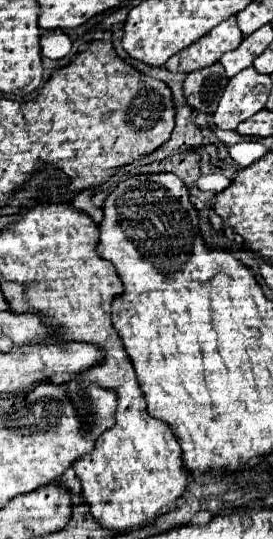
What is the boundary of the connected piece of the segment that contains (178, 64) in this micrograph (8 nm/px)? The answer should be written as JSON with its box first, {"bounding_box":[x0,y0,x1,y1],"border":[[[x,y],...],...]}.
{"bounding_box":[163,19,243,73],"border":[[[225,19],[219,27],[211,29],[203,39],[195,41],[187,51],[179,51],[179,55],[173,55],[163,67],[169,71],[181,71],[191,73],[203,67],[209,67],[219,61],[219,57],[227,51],[233,51],[243,41],[243,33],[237,27],[237,19]]]}

